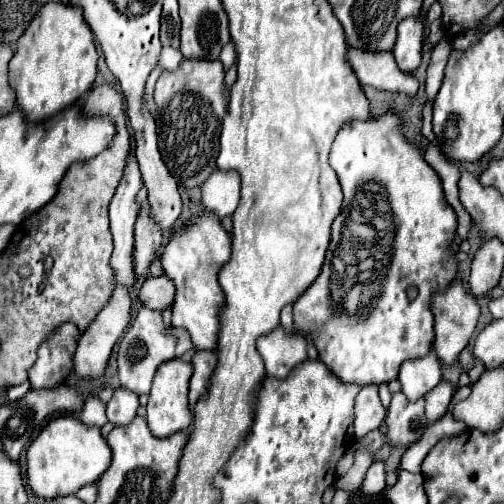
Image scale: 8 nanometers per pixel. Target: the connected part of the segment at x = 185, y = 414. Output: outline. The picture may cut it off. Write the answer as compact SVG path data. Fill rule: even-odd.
M171 359L163 363L155 373L153 387L149 393L149 403L147 403L147 423L155 437L169 437L175 431L189 429L193 421L193 413L189 411L189 403L187 403L191 373L193 373L193 365L183 359Z

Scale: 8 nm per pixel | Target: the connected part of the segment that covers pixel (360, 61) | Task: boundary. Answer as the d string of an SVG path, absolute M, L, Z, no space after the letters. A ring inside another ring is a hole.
M347 49L347 63L355 71L361 85L369 85L379 91L403 91L407 95L415 95L419 83L411 77L411 73L399 71L393 55L381 51L359 51Z

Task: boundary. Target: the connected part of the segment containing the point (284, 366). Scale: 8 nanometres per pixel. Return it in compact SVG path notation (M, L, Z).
M283 327L257 339L257 351L271 379L285 379L291 369L307 359L307 341L301 335L289 335Z

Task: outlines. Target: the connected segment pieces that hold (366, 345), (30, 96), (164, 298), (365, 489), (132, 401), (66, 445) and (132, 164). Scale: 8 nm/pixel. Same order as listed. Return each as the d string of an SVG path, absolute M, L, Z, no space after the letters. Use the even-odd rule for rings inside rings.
M393 111L343 125L331 145L329 163L343 189L343 207L331 227L331 243L321 275L293 303L293 321L305 323L315 335L319 359L341 381L361 387L389 383L397 379L403 361L419 359L431 349L433 313L429 299L435 291L445 289L457 273L449 249L457 217L445 201L439 175L435 175L413 141L405 137L401 121ZM411 289L415 289L413 297L409 297Z
M49 3L39 9L39 15L29 23L27 31L17 41L17 51L9 63L9 85L15 89L17 103L23 109L29 123L41 123L53 117L61 109L75 103L83 93L89 91L97 75L97 49L93 33L83 19L83 11L71 3Z
M161 275L161 277L147 277L147 281L141 285L139 299L141 299L143 307L155 309L155 311L161 313L161 311L165 311L167 307L173 305L175 287L173 287L171 279L167 279L165 275Z
M381 461L373 463L365 475L365 481L363 481L363 487L361 487L361 493L371 497L371 495L377 495L385 489L385 465Z
M119 387L113 391L111 401L107 403L107 419L117 427L125 427L127 423L131 423L131 419L135 419L137 407L139 399L131 391Z
M55 417L45 425L27 449L27 479L33 493L41 499L75 495L81 487L97 483L111 465L111 449L97 427L83 425L77 417Z
M131 147L131 155L127 157L127 167L125 167L125 173L123 173L123 179L109 203L109 225L111 225L111 235L113 235L113 243L115 243L115 249L113 249L113 257L111 257L111 267L115 271L115 281L117 285L125 285L127 289L133 287L135 283L135 275L133 275L133 267L131 267L131 253L133 253L133 225L137 221L137 215L139 215L139 203L137 203L137 193L141 189L143 181L141 181L141 173L139 173L139 165L137 165L137 159L135 159L135 147Z

